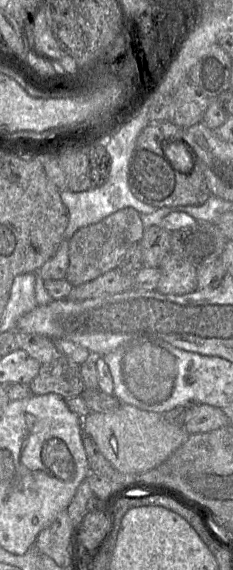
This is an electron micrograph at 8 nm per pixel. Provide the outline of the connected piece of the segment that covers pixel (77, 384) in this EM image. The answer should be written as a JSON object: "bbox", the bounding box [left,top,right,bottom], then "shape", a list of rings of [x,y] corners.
{"bbox":[29,356,84,399],"shape":[[[65,356],[42,364],[38,375],[29,384],[30,393],[55,393],[64,399],[80,396],[84,391],[80,365]]]}

